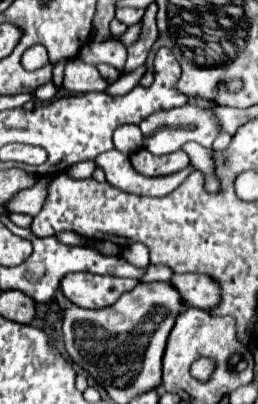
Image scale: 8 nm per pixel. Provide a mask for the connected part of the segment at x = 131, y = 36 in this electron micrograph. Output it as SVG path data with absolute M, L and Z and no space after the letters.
M141 22L127 28L126 32L117 38L117 41L122 42L125 46L130 46L134 43L141 34Z

